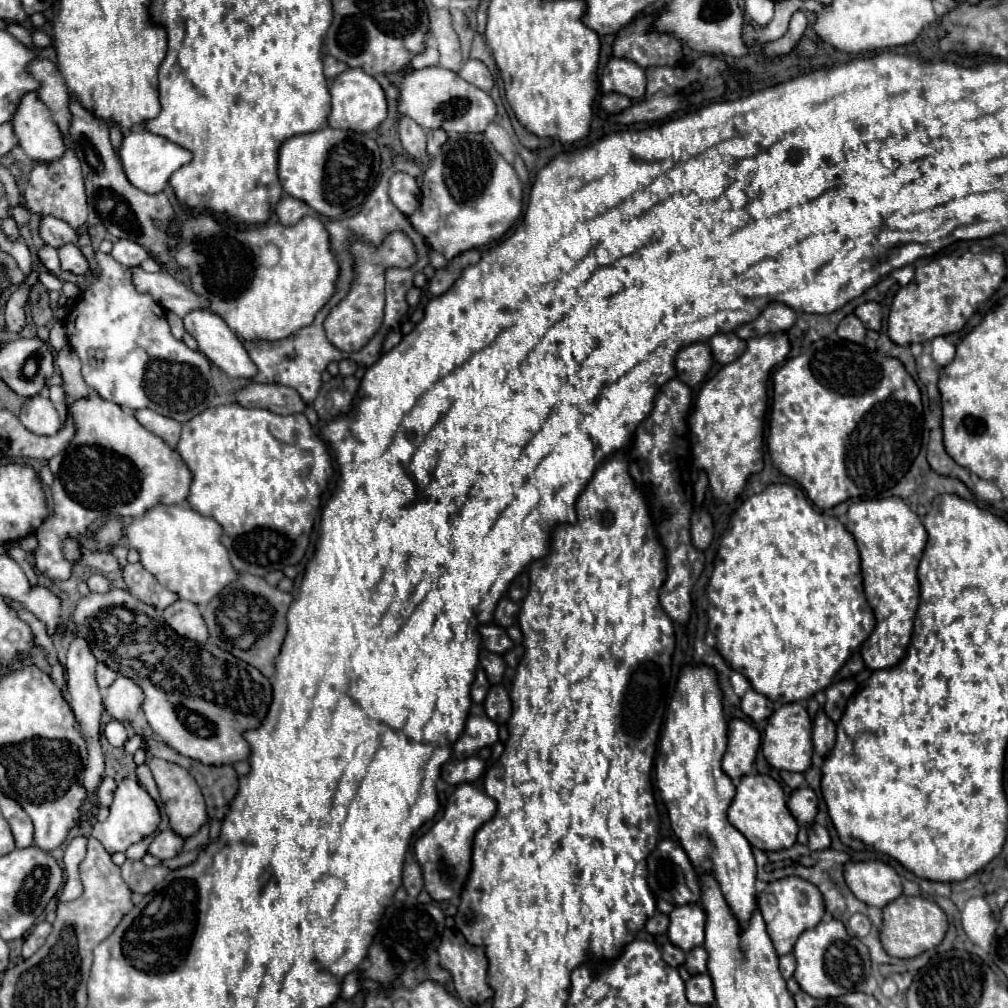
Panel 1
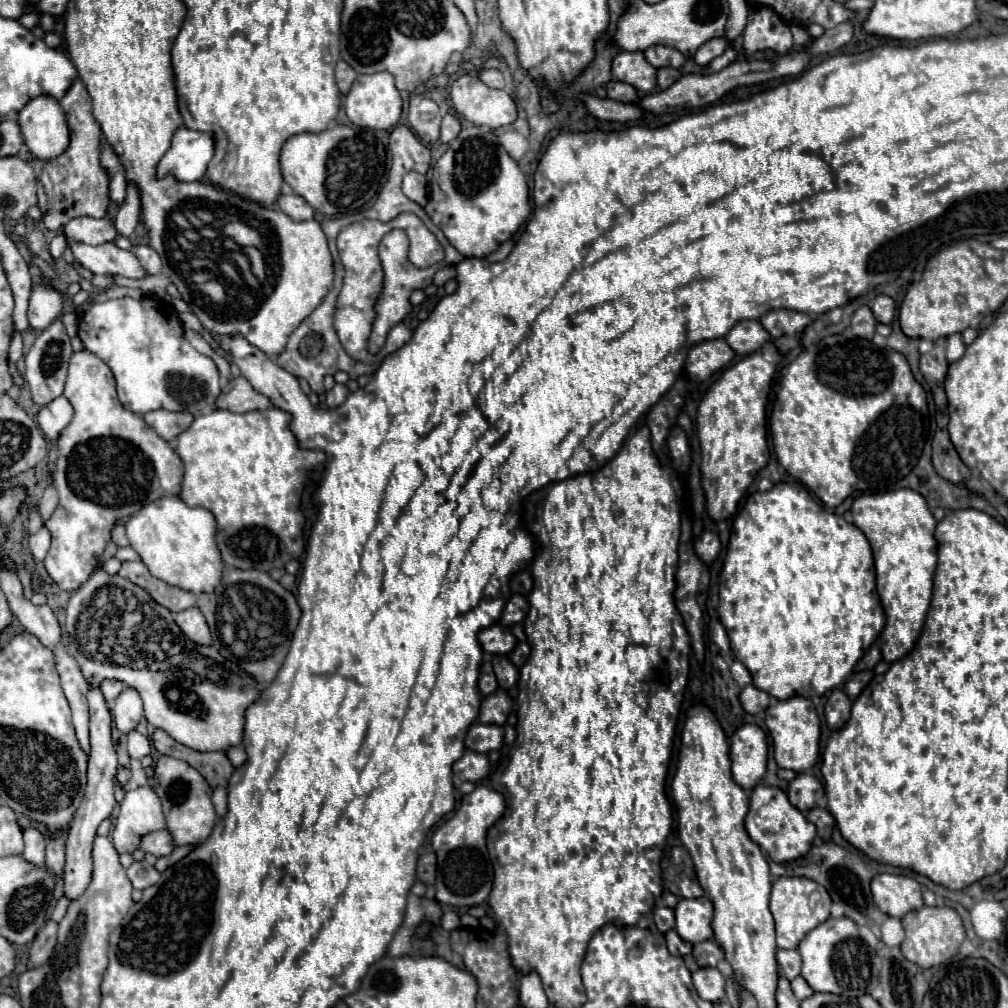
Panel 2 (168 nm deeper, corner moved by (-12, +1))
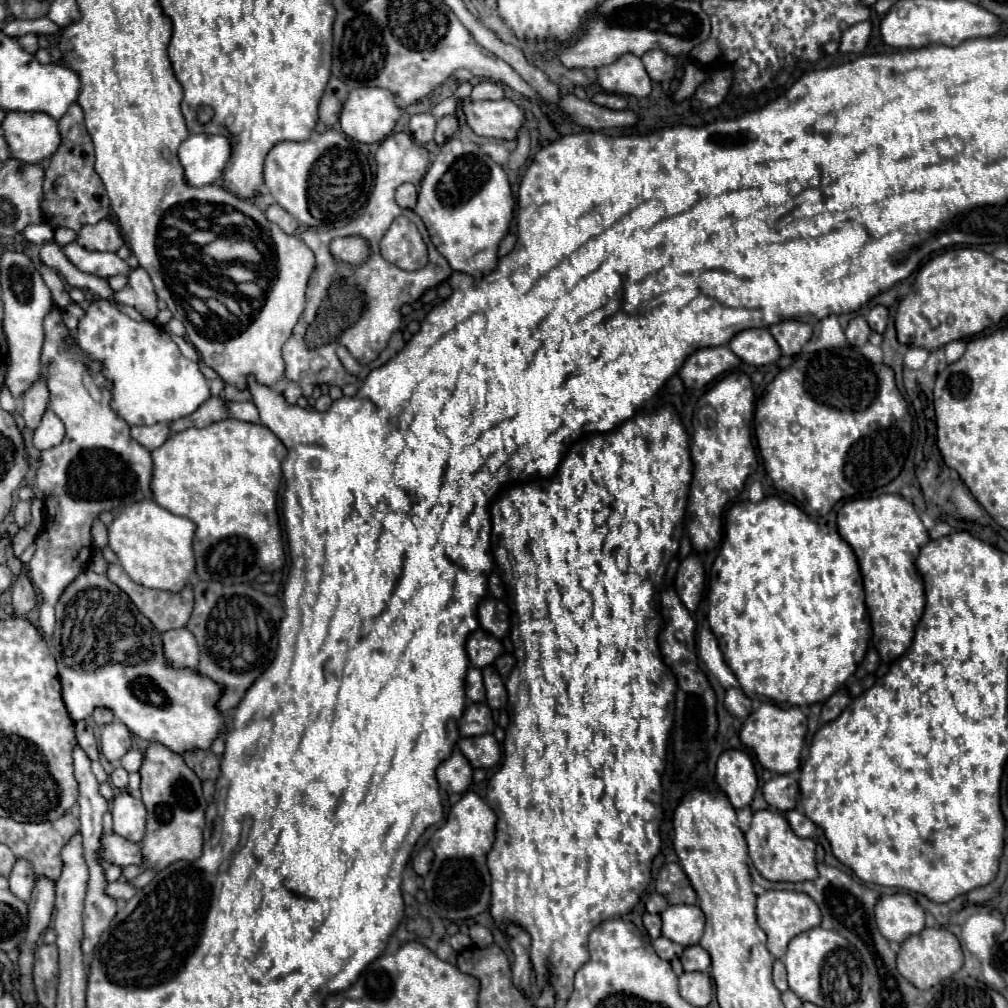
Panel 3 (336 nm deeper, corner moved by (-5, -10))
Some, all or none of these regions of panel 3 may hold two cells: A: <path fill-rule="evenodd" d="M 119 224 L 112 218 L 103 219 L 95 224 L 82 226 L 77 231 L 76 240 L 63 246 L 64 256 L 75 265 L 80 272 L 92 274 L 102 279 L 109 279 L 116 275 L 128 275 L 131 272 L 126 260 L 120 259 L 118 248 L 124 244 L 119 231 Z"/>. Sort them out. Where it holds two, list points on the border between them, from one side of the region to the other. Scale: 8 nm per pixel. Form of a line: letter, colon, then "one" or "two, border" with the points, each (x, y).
A: two, border (75, 243), (88, 250), (116, 252)

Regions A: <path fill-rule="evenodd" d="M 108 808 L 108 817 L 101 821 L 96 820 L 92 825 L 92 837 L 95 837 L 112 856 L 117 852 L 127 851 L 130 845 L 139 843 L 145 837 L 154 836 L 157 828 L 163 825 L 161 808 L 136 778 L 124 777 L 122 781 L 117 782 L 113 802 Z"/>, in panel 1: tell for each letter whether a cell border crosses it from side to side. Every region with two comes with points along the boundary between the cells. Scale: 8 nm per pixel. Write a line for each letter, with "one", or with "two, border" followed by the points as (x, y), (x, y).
A: one

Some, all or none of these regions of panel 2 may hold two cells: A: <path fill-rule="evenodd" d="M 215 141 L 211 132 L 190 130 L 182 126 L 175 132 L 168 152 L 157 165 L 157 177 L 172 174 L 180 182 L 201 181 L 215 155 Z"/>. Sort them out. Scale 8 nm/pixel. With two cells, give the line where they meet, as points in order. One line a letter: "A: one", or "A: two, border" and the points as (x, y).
A: one

